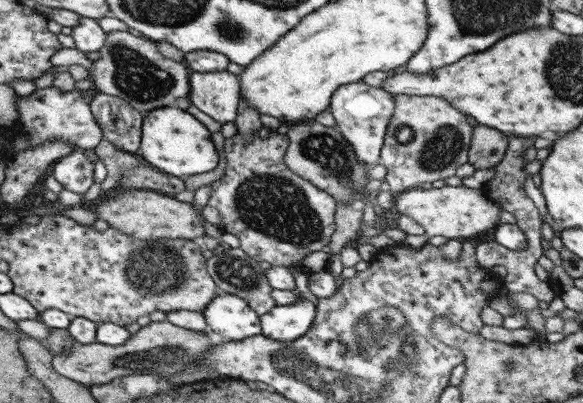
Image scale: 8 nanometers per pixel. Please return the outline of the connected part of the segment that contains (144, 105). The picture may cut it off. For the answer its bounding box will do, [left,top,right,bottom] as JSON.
[88,31,191,114]

